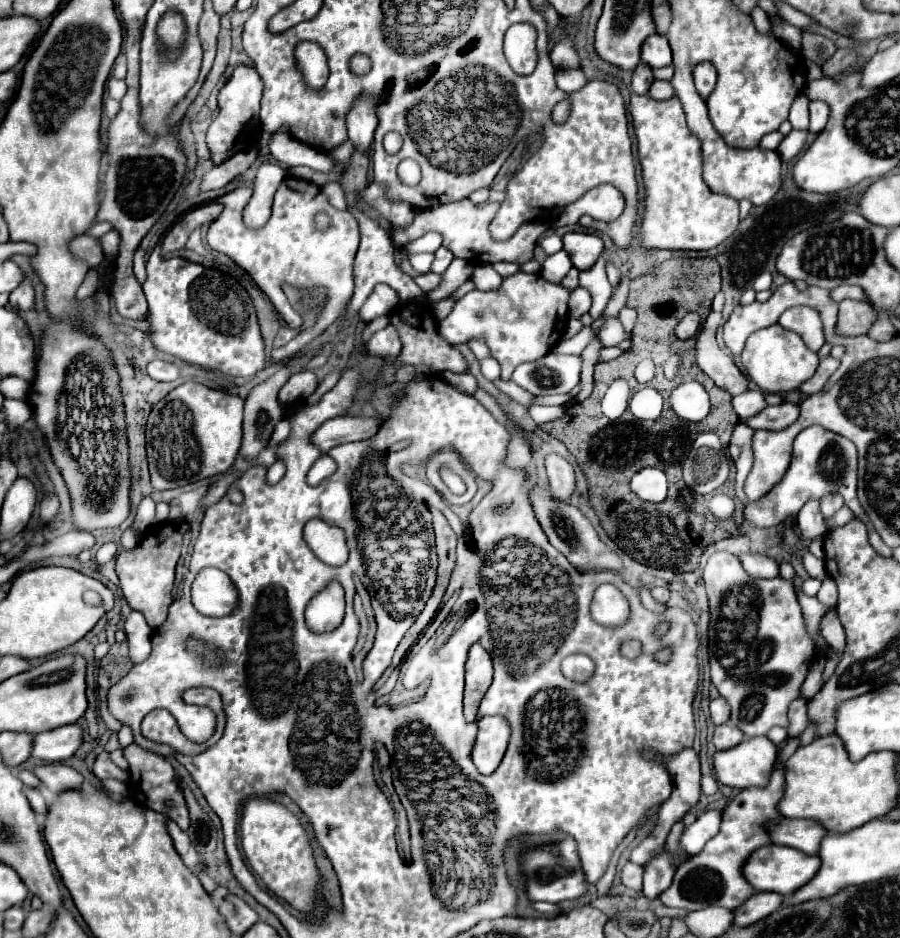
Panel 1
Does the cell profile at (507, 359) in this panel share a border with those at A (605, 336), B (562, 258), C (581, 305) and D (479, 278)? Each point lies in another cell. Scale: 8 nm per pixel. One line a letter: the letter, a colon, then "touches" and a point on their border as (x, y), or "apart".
A: apart
B: touches (547, 280)
C: touches (567, 305)
D: touches (490, 289)

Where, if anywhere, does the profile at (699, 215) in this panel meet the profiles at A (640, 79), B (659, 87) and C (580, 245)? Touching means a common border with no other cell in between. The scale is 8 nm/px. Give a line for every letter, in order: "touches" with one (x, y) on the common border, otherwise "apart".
A: touches (639, 94)
B: touches (660, 99)
C: apart

